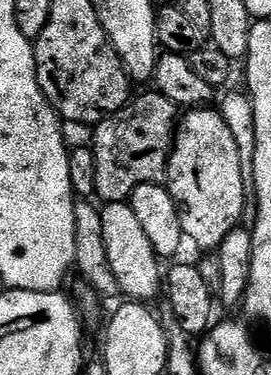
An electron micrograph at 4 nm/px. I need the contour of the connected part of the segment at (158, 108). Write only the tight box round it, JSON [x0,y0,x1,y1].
[92,90,180,204]

